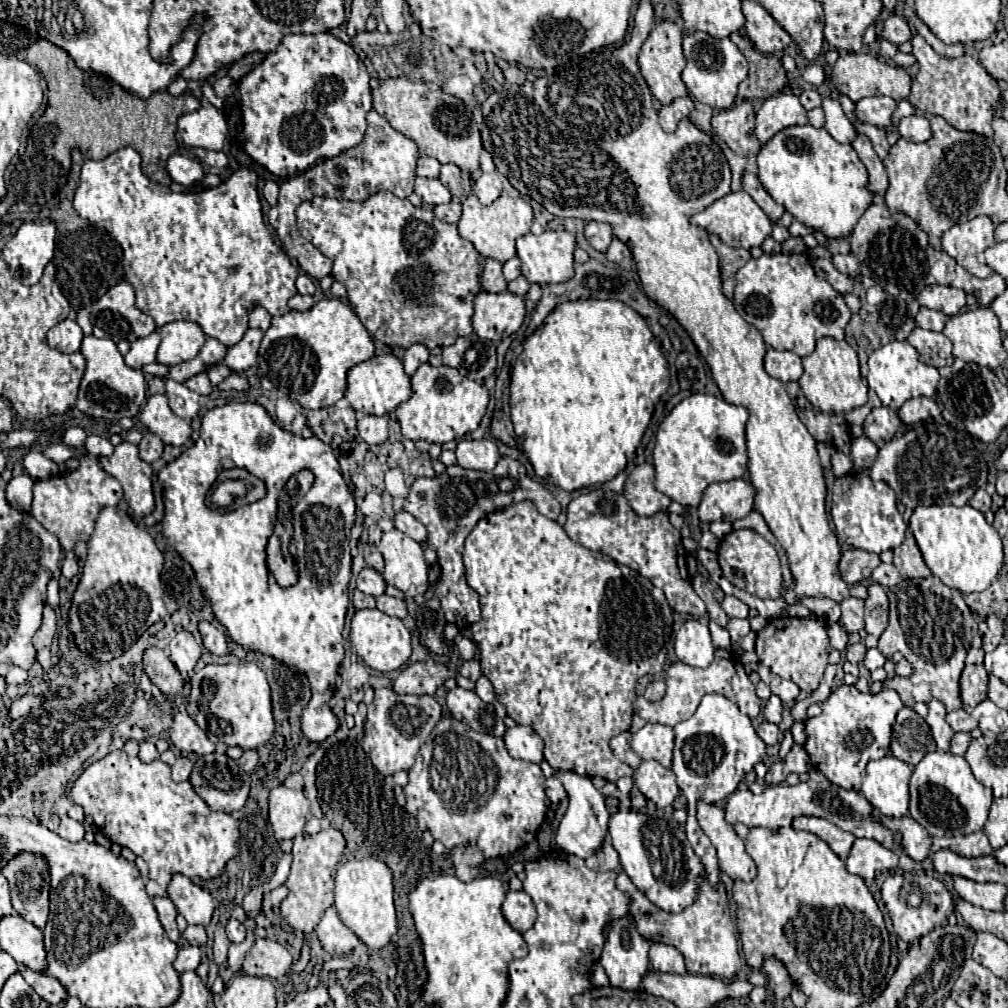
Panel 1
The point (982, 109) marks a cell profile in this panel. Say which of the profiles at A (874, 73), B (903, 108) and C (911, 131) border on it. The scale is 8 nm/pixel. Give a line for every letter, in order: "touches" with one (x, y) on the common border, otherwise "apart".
A: touches (910, 88)
B: touches (912, 104)
C: touches (922, 113)

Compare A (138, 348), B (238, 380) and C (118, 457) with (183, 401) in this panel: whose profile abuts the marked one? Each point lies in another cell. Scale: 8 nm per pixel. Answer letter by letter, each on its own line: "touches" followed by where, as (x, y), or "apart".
A: apart
B: apart
C: apart

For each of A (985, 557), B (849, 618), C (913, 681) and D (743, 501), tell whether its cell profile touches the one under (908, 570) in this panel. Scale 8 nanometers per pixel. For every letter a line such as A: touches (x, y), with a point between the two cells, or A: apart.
A: touches (920, 551)
B: apart
C: touches (917, 578)
D: apart

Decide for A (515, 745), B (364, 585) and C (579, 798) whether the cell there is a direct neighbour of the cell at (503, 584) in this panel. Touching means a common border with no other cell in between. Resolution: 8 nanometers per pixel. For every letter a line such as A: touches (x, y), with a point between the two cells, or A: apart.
A: touches (538, 734)
B: apart
C: touches (575, 773)

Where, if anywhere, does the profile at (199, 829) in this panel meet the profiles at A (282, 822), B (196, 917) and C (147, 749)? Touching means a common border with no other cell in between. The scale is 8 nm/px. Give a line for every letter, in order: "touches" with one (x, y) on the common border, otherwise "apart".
A: apart
B: touches (183, 875)
C: touches (144, 761)

